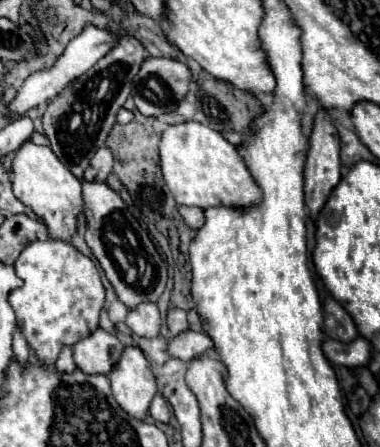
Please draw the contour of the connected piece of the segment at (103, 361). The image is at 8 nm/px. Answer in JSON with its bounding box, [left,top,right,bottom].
[71,327,121,375]

